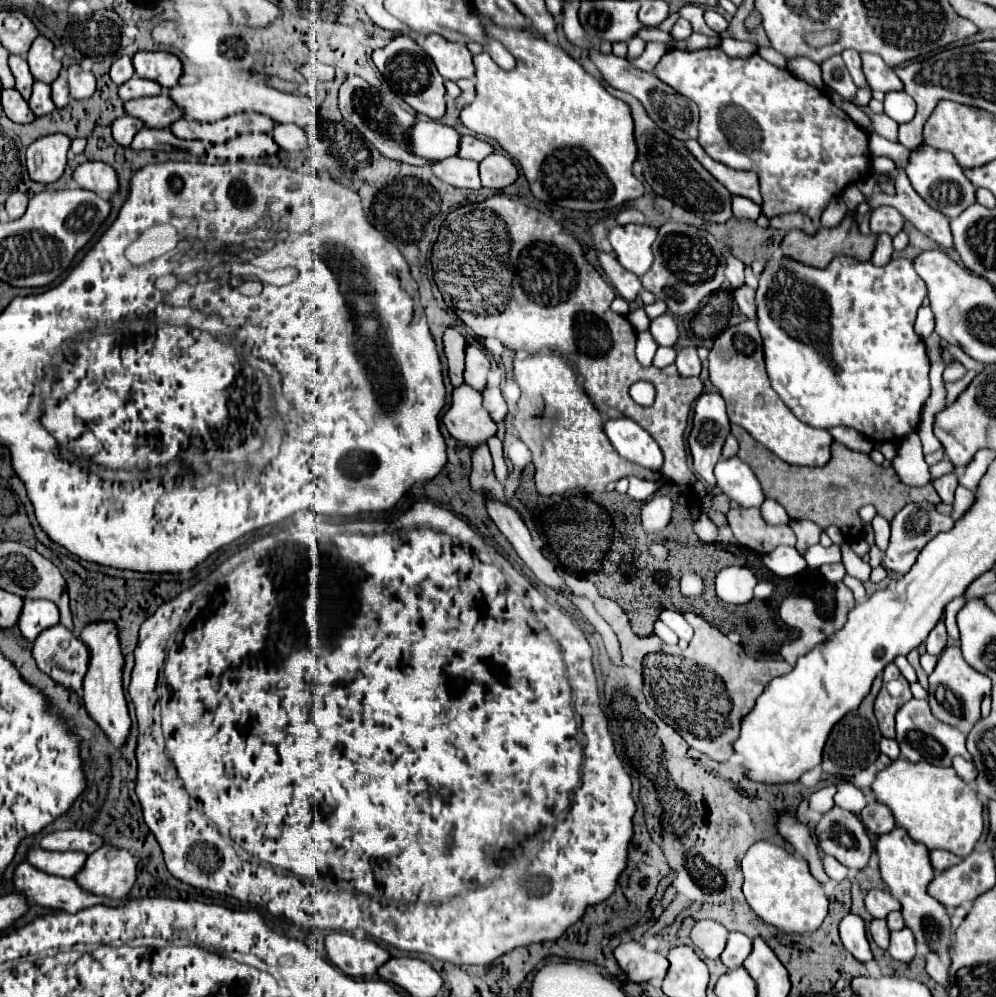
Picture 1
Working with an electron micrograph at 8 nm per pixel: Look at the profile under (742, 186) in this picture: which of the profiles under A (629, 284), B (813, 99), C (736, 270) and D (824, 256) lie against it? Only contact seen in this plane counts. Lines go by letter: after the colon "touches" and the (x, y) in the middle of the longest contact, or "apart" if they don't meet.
A: apart
B: touches (733, 168)
C: apart
D: apart

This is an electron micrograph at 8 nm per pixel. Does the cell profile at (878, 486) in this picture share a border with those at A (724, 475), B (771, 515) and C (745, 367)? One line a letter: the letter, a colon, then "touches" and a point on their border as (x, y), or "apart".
A: touches (754, 474)
B: touches (780, 504)
C: touches (776, 454)

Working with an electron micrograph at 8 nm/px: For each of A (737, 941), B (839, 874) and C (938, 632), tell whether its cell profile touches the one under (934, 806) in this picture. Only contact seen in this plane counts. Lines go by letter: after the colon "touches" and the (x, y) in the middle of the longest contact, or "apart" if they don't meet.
A: apart
B: apart
C: apart

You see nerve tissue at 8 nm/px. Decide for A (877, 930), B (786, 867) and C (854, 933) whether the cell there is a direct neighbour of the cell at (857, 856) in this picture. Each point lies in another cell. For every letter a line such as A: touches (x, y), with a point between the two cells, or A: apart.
A: apart
B: apart
C: apart

